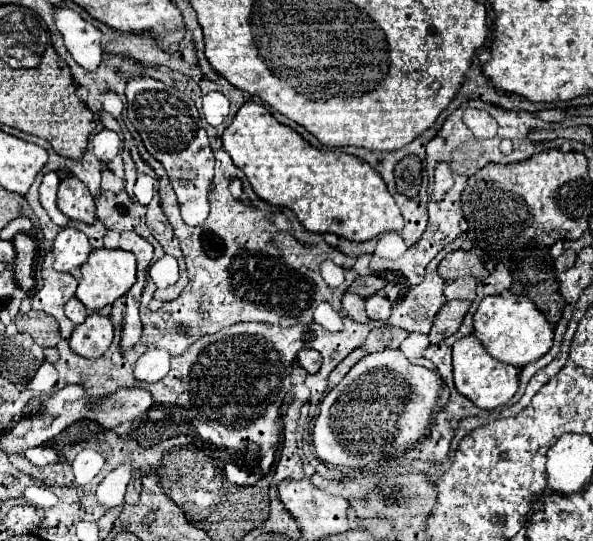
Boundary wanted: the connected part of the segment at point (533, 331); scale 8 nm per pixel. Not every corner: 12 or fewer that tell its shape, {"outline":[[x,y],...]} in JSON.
{"outline":[[482,298],[474,336],[500,362],[524,368],[554,332],[530,298]]}

